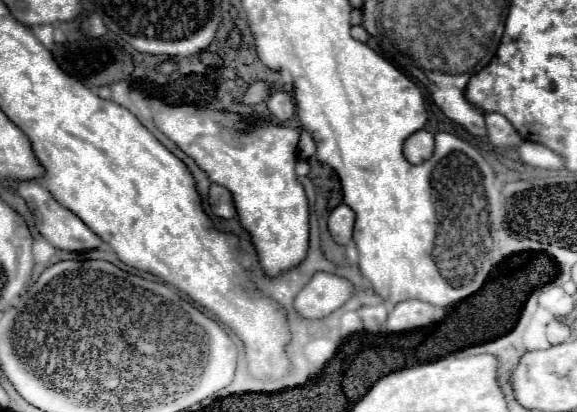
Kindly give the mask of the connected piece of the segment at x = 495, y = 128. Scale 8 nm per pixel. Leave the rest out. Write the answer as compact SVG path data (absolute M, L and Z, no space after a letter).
M485 113L487 123L487 137L497 147L513 147L521 141L521 135L515 131L515 127L499 113Z

